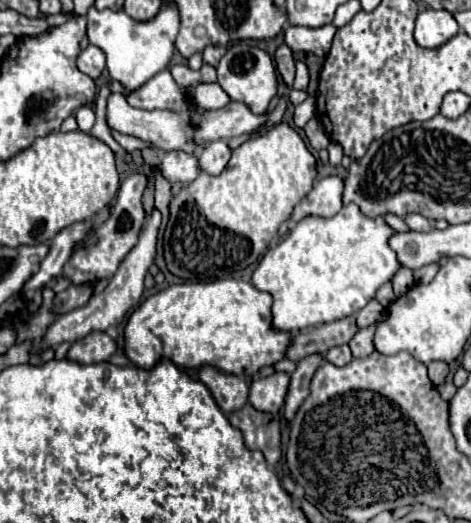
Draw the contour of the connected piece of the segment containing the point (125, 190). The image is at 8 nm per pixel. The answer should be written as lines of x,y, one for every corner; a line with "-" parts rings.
137,172
137,174
131,174
129,178
125,178
121,182
121,188
119,188
119,194
117,194
117,200
115,200
115,208
109,216
107,222
103,222
103,226
99,226
95,230
95,236
91,236
83,248
79,248
67,262
67,266
63,268
65,276
71,278
73,284
95,284
97,280
101,278
111,278
115,272
117,272
117,266
119,262
129,254
129,250
137,244
137,238
139,238
139,232
145,224
145,212
143,212
143,206
141,206
141,196
145,192
149,184
149,178
147,178
147,172

